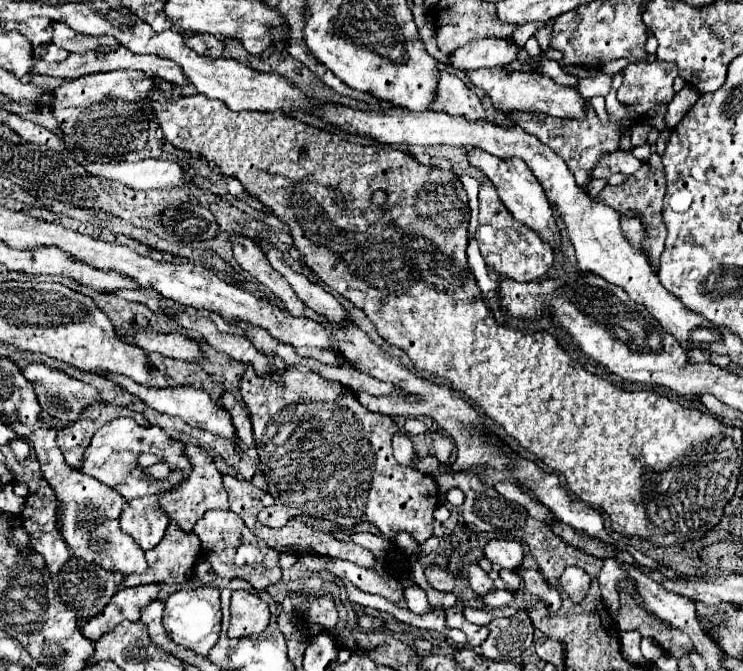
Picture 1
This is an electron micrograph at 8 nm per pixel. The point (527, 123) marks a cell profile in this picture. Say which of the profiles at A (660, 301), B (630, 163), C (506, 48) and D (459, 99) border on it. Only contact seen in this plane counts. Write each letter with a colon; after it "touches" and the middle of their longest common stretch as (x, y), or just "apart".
A: touches (554, 152)
B: touches (599, 158)
C: apart
D: apart

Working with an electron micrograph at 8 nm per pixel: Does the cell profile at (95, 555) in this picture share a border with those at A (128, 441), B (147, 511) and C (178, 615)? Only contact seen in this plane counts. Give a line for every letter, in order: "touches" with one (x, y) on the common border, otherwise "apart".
A: touches (103, 482)
B: touches (126, 532)
C: apart

